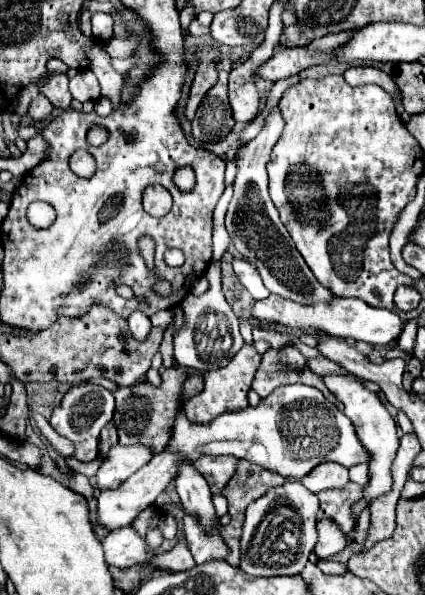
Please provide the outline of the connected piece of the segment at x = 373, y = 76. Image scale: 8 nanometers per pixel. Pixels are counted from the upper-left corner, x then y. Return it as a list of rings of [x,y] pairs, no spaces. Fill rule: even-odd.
[[[354,65],[354,67],[346,69],[344,79],[353,87],[376,83],[376,85],[384,87],[390,95],[394,95],[398,91],[398,85],[392,83],[392,79],[384,71],[380,71],[376,67],[370,67],[370,65]]]

